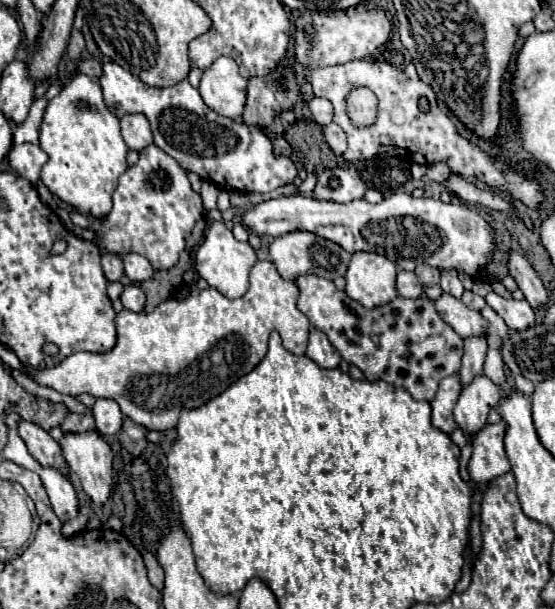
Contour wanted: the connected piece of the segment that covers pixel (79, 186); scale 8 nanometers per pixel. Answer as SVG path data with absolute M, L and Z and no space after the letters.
M77 75L59 95L49 99L39 129L41 149L49 155L41 181L61 201L73 205L85 217L105 217L111 211L111 195L119 175L127 169L127 151L119 119L107 109L101 85L87 75Z

